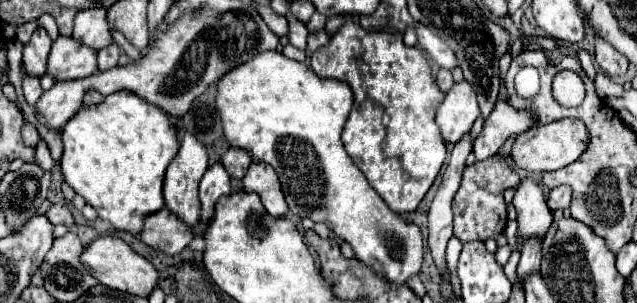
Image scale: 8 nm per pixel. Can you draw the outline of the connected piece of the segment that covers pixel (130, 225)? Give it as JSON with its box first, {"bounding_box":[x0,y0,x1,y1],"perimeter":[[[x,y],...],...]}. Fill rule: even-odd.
{"bounding_box":[60,92,180,234],"perimeter":[[[116,92],[98,106],[82,108],[62,128],[62,136],[64,154],[60,168],[64,180],[112,228],[140,234],[144,218],[164,206],[164,172],[180,144],[168,116],[130,92]]]}

